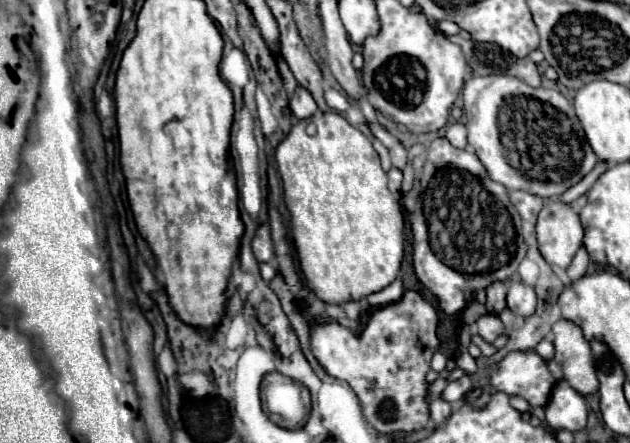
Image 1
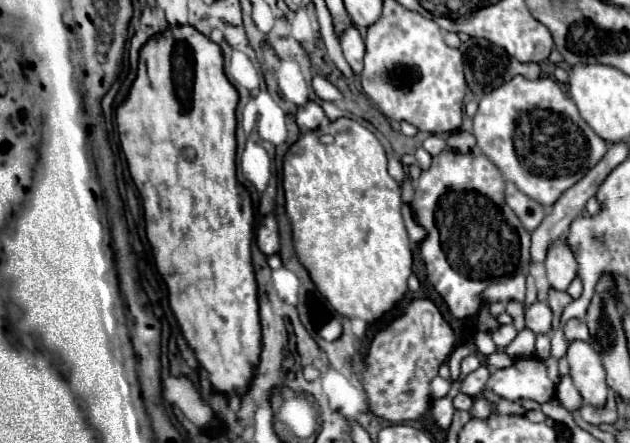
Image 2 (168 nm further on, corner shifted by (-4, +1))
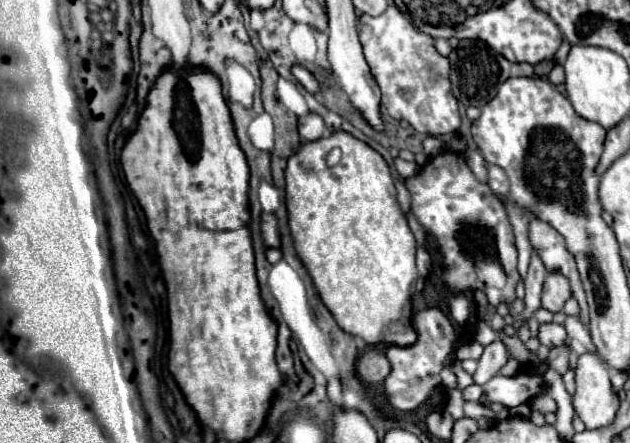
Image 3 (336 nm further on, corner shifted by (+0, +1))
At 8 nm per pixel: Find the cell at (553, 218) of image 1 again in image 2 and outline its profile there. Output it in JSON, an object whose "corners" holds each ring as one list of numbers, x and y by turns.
{"corners":[[565,239,555,241,555,245,551,245,551,249,547,249,545,267,547,267,549,285,553,289,567,291,569,283,577,275,577,261,575,261,571,245]]}

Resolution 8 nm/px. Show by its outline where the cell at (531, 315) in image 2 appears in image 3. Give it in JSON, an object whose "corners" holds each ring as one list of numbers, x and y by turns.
{"corners":[[547,323,539,327,539,343,547,347,559,347,567,343,567,331,563,325,557,323]]}

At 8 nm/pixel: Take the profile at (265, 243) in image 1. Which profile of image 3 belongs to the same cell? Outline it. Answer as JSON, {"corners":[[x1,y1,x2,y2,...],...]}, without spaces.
{"corners":[[273,213,261,215,261,235,267,247,279,247,279,231,277,231,277,219]]}

